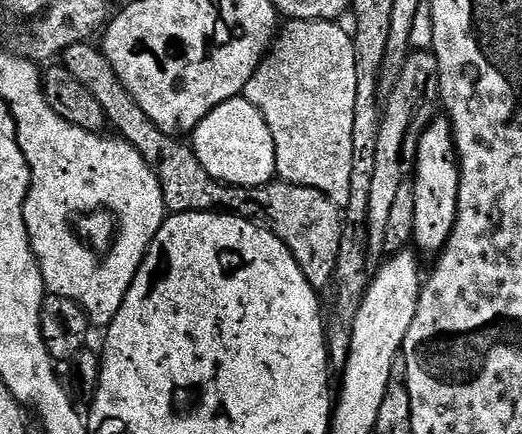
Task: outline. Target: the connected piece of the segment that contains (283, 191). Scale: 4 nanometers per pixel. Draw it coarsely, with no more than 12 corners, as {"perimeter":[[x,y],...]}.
{"perimeter":[[96,42],[63,65],[155,168],[166,208],[242,215],[317,292],[337,278],[342,208],[319,189],[221,183],[135,105]]}

